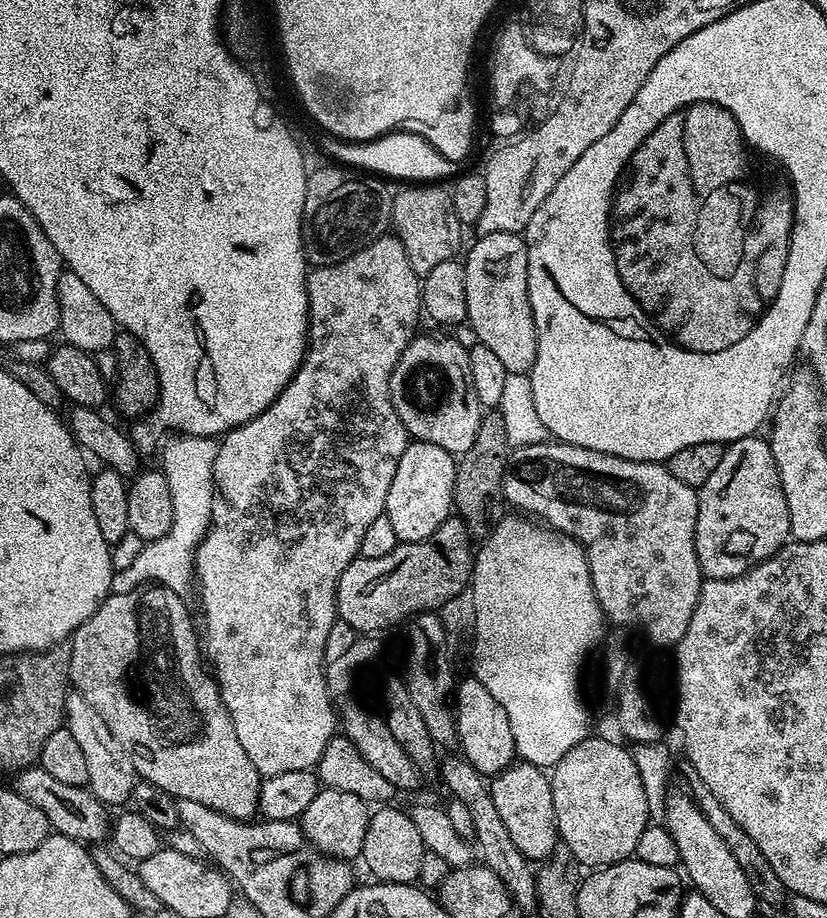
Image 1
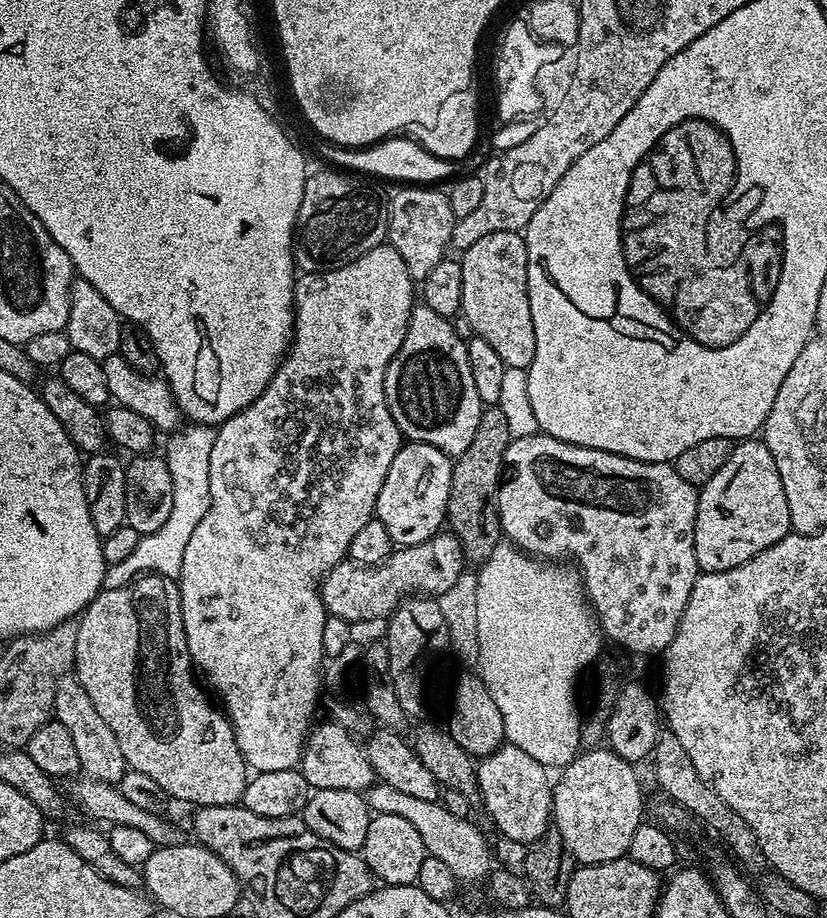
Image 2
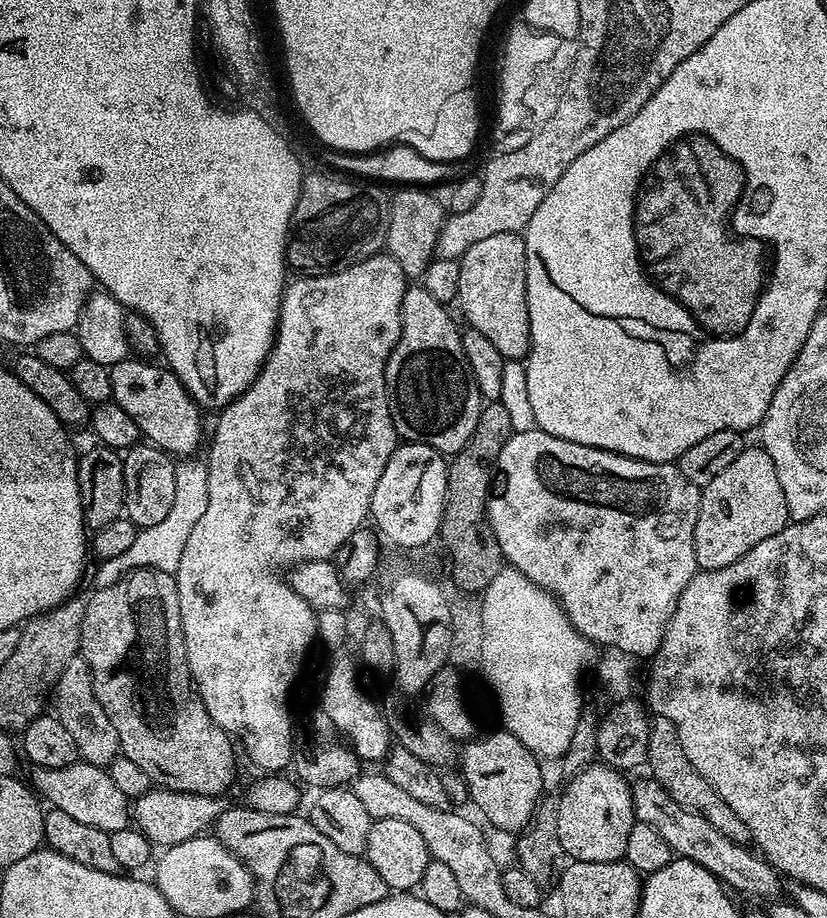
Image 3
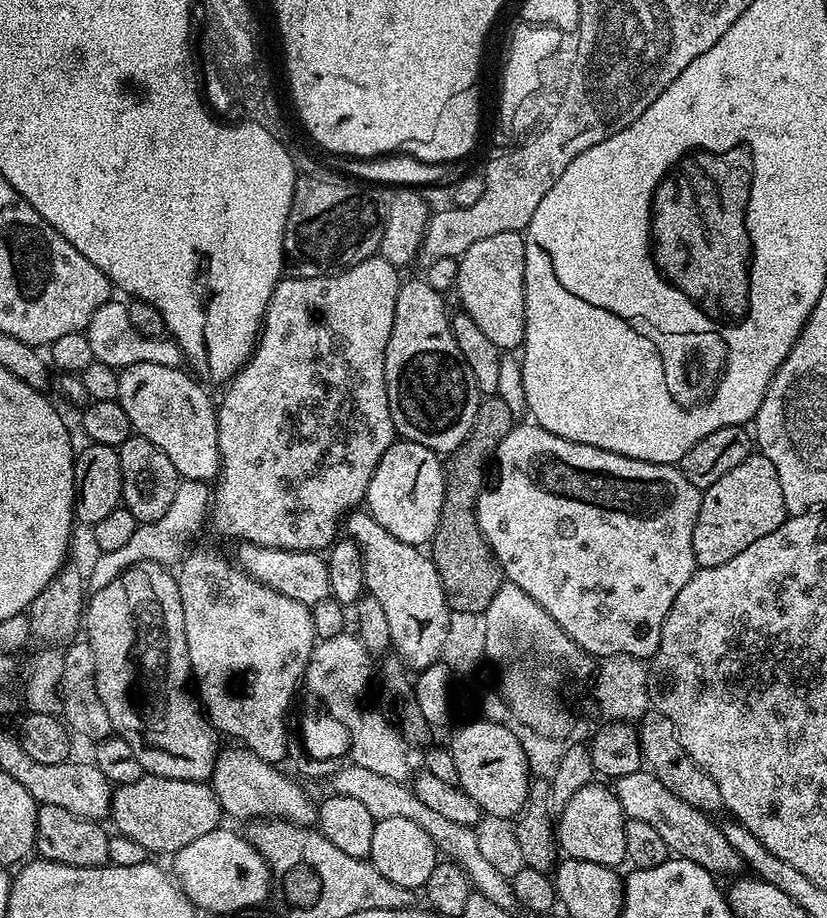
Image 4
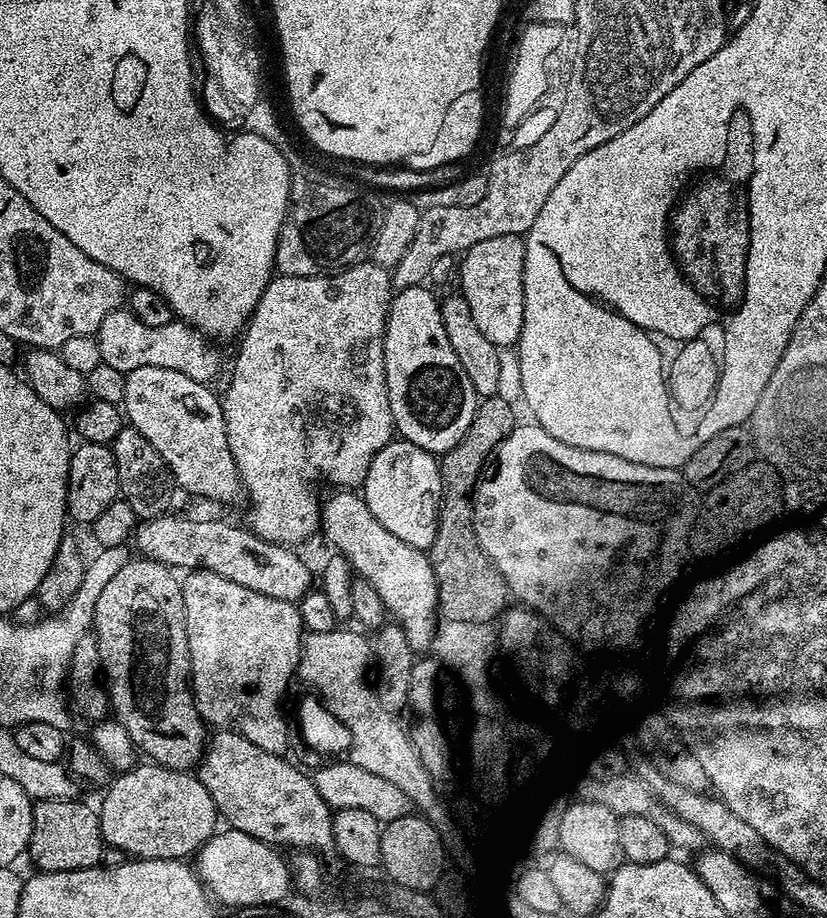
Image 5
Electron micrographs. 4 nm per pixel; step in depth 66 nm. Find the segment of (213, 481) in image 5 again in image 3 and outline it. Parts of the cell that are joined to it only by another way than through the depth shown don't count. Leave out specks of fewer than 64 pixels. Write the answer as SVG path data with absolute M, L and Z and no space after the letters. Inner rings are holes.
M129 358L111 365L110 386L112 400L126 410L137 423L141 437L149 444L180 458L196 444L200 436L202 409L192 401L192 396L182 386L172 369L164 366L161 372L144 358Z

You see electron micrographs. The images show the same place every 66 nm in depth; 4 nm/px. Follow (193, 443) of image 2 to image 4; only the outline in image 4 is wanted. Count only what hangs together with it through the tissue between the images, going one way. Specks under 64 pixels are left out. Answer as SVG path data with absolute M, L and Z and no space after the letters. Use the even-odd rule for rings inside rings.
M181 479L178 490L174 494L174 503L170 506L170 510L166 510L166 514L162 514L162 518L158 518L158 522L140 524L130 537L130 542L123 544L119 550L101 552L95 557L97 560L93 562L92 569L87 569L86 572L89 589L92 592L97 592L102 590L102 586L110 586L110 582L114 582L114 578L118 578L132 564L154 562L165 566L172 566L172 563L175 565L185 551L184 539L199 530L200 523L203 520L205 523L209 512L209 485L202 480Z

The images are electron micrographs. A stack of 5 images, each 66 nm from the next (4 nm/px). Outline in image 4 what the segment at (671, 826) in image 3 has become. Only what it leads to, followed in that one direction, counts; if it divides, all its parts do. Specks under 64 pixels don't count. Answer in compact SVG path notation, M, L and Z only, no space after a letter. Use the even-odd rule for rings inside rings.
M641 770L615 777L614 791L625 817L648 823L665 840L669 853L682 860L698 862L698 866L720 878L742 868L738 850L726 842L723 827L719 823L715 824L712 821L715 819L709 813L700 812L694 806L682 802L682 798L670 794L670 790L666 790L666 786L662 786L662 782L658 782L652 772Z

